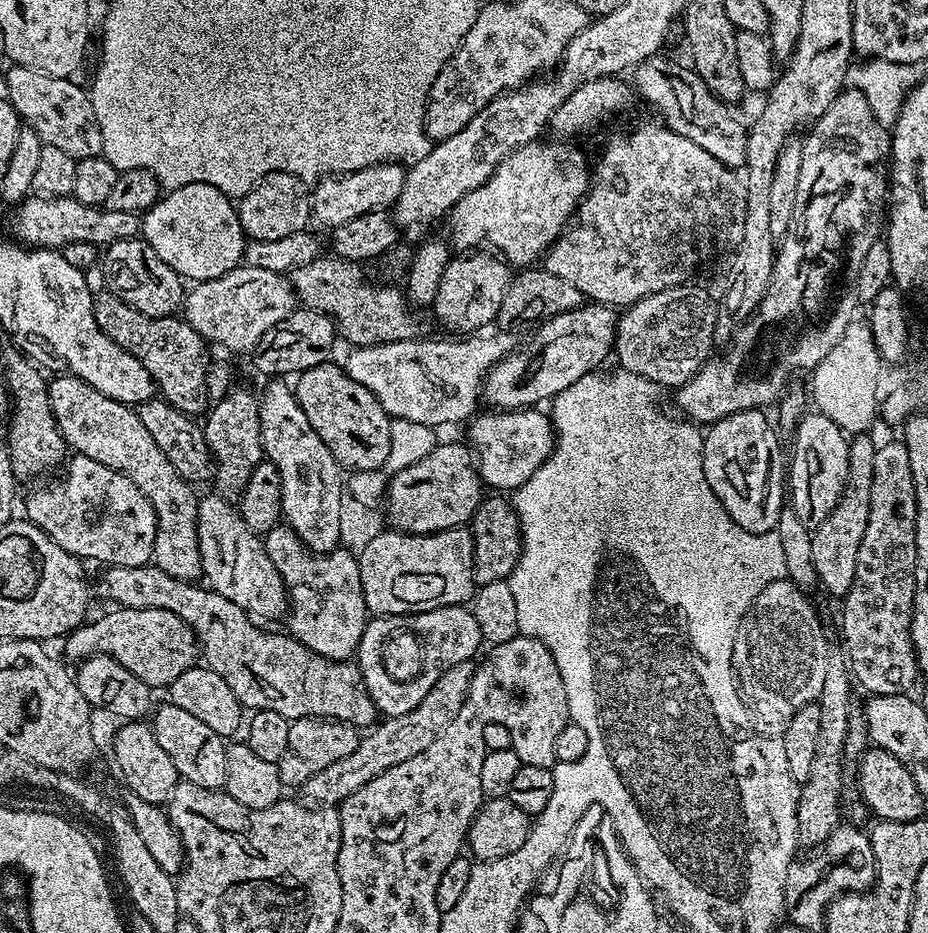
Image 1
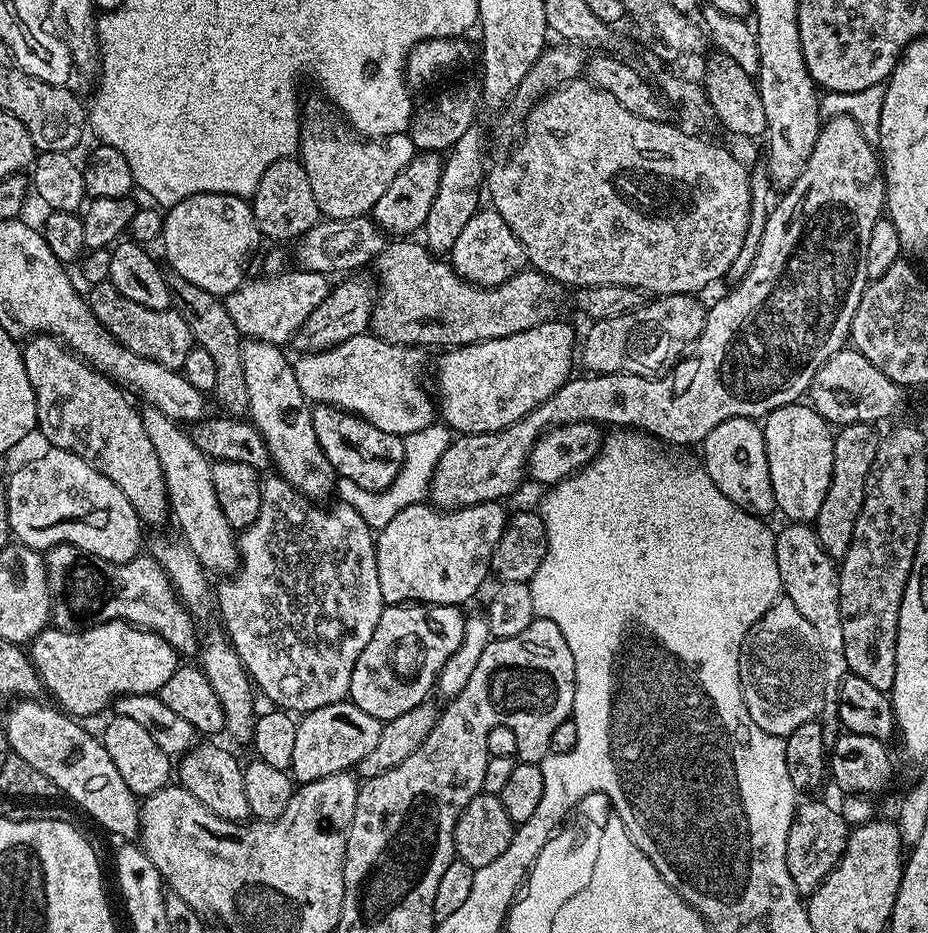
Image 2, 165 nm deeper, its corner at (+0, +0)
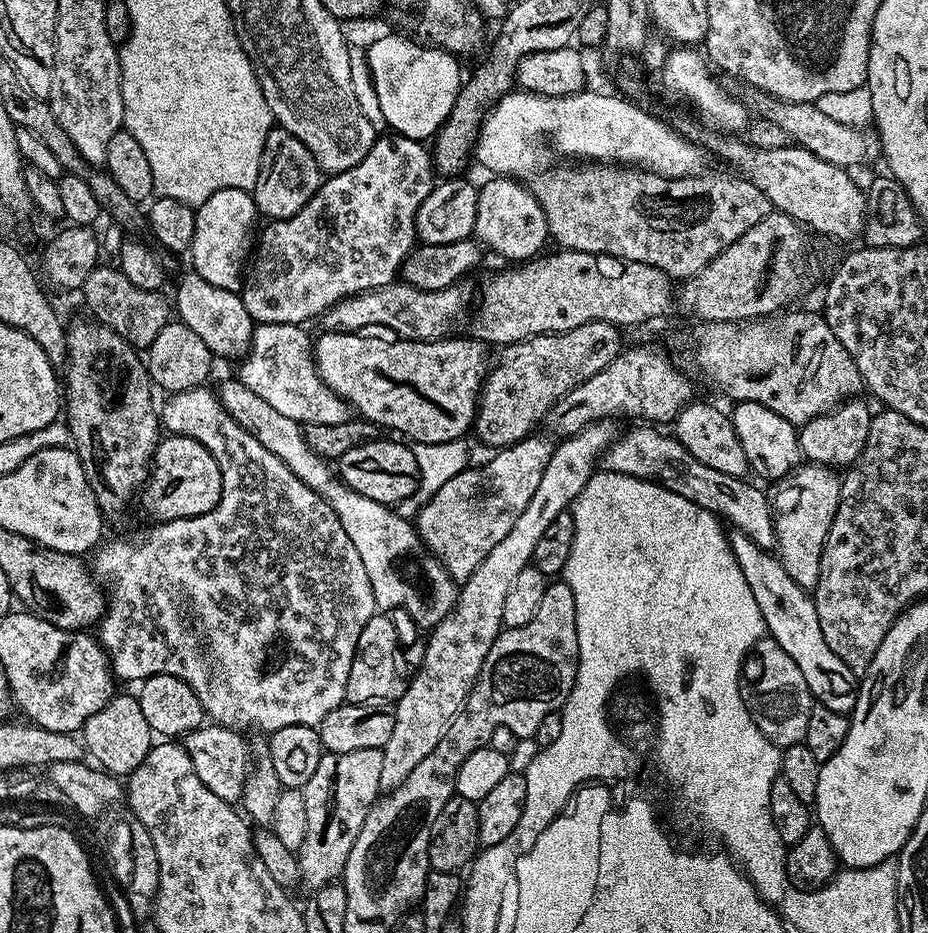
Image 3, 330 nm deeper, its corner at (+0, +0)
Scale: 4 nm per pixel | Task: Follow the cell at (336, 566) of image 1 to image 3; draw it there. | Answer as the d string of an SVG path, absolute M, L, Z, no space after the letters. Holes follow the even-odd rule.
M201 386L201 387L196 387L196 388L192 388L192 389L186 389L186 390L185 390L185 392L174 392L174 393L171 393L171 395L169 395L169 396L168 396L168 397L167 397L167 399L169 399L169 400L168 400L168 401L166 401L166 402L165 402L165 404L164 404L164 405L162 405L162 406L161 406L161 405L159 405L159 408L158 408L158 415L159 415L159 418L160 418L160 422L161 422L161 425L163 425L163 427L164 427L164 428L165 428L165 429L167 429L167 431L168 431L168 432L169 432L169 433L171 433L171 435L173 435L173 436L185 436L185 437L186 437L186 438L194 438L194 439L195 439L195 440L197 440L197 441L198 441L198 442L202 442L202 446L206 446L206 450L210 450L210 454L214 454L214 462L218 462L218 470L222 470L222 494L221 494L221 495L220 495L220 501L219 501L219 502L218 502L218 506L214 506L214 510L210 510L210 511L209 511L209 512L207 512L207 513L206 513L206 514L202 514L202 515L201 515L201 516L187 516L187 517L186 517L186 518L182 518L182 519L181 519L181 520L165 520L165 521L163 521L163 522L160 522L160 523L157 523L157 524L156 524L156 525L155 525L155 526L156 526L156 527L157 527L157 528L152 528L152 529L150 529L150 530L149 530L149 532L148 532L148 536L144 536L144 537L142 537L142 538L141 538L141 540L112 540L112 541L110 541L110 542L109 542L109 544L107 544L107 542L104 542L104 543L101 543L101 544L100 544L100 545L99 545L99 547L97 547L97 548L96 548L96 549L95 549L95 552L94 552L94 555L93 555L93 556L92 556L92 557L91 557L91 559L92 559L92 558L93 558L93 560L90 560L90 567L91 567L91 569L92 569L92 571L93 571L93 573L94 573L94 575L95 575L95 577L96 577L96 579L97 579L97 581L99 581L99 583L100 583L100 584L101 584L101 585L104 585L104 586L107 586L107 587L108 587L108 588L109 588L109 589L110 589L110 599L109 599L109 600L108 600L108 601L107 601L107 604L106 604L106 611L105 611L105 613L104 613L104 615L103 615L103 616L101 616L101 617L100 617L100 619L99 619L99 621L98 621L98 629L99 629L99 628L100 628L100 632L99 632L99 631L98 631L98 639L99 639L99 641L100 641L100 644L101 644L101 646L103 646L103 648L104 648L104 652L105 652L105 654L106 654L106 655L108 655L108 663L109 663L109 664L111 664L111 665L112 665L112 674L113 674L113 677L115 677L115 679L116 679L116 680L117 680L117 681L120 681L120 680L136 680L136 681L135 681L135 682L143 682L143 681L146 681L146 680L149 680L149 678L150 678L150 677L151 677L151 676L157 676L157 675L158 675L158 674L170 674L170 675L171 675L171 676L173 676L173 677L174 677L174 678L182 678L182 682L186 682L186 686L190 686L190 690L194 690L194 694L198 694L198 702L202 702L202 706L203 706L203 707L204 707L204 714L205 714L205 717L207 717L207 719L208 719L208 720L209 720L209 721L212 721L212 722L215 722L215 723L218 723L218 724L221 724L221 725L222 725L222 726L223 726L223 728L234 728L234 729L237 729L237 730L245 730L245 729L244 729L244 728L256 728L256 729L252 729L252 730L259 730L259 731L260 731L260 732L261 732L261 733L264 733L264 734L271 734L271 733L274 733L274 732L277 732L277 731L278 731L278 730L282 730L282 726L298 726L298 725L299 725L299 724L310 724L310 725L313 725L313 726L316 726L316 725L319 725L319 722L320 722L320 720L321 720L321 719L322 719L322 718L326 718L326 714L330 714L330 710L334 710L334 709L335 709L335 708L336 708L336 707L337 707L337 706L339 706L339 705L340 705L340 704L343 704L343 703L345 703L345 699L344 699L344 695L345 695L345 694L346 694L346 682L347 682L347 681L348 681L348 679L349 679L349 678L350 678L350 666L351 666L351 665L352 665L352 663L353 663L353 662L354 662L354 654L355 654L355 653L356 653L356 647L357 647L357 646L358 646L358 638L359 638L359 637L360 637L360 635L361 635L361 634L362 634L362 630L363 630L363 629L364 629L364 627L365 627L365 626L366 626L366 622L370 622L370 618L371 618L371 617L372 617L372 616L374 616L374 615L377 615L377 612L378 612L378 609L377 609L377 607L376 607L376 603L375 603L375 602L374 602L374 590L370 590L370 577L369 577L369 576L367 576L367 574L366 574L366 566L362 566L362 558L358 558L358 550L354 550L354 542L350 542L350 537L348 537L348 535L346 535L346 530L342 530L342 522L338 522L338 514L334 514L334 510L333 510L333 509L332 509L332 508L331 508L331 507L330 507L330 505L329 505L329 504L328 504L328 503L327 503L327 502L325 502L325 501L324 501L324 499L323 499L323 498L321 498L321 496L319 496L319 494L317 494L317 492L315 492L315 491L314 491L314 490L310 490L310 486L306 486L306 485L305 485L305 484L303 484L303 483L302 483L302 481L301 481L301 480L300 480L300 479L298 479L298 478L297 478L297 476L295 476L295 474L293 474L293 472L291 472L291 471L290 471L290 469L288 469L288 468L287 468L287 466L286 466L286 465L285 465L285 464L284 464L284 463L282 463L282 461L280 461L280 460L279 460L279 459L278 459L278 458L274 458L274 454L270 454L270 450L266 450L266 446L262 446L262 442L258 442L258 438L254 438L254 434L250 434L250 433L249 433L249 432L247 432L247 431L246 431L246 430L242 430L242 426L241 426L241 425L240 425L240 423L239 423L239 422L237 422L237 421L236 421L236 419L235 419L235 418L234 418L234 417L232 417L232 416L231 416L231 415L230 415L230 413L228 413L228 412L227 412L227 411L226 411L226 409L225 409L225 408L224 408L224 407L223 407L223 406L222 406L222 402L221 402L221 401L220 401L220 397L219 397L219 395L217 395L217 393L216 393L216 392L215 392L215 391L213 391L213 389L212 389L212 392L211 392L211 390L210 390L210 389L209 389L209 388L210 388L210 387L208 387L208 386ZM183 596L184 596L184 600L185 600L185 602L186 602L186 603L188 603L188 608L189 608L189 610L190 610L190 611L192 611L192 612L193 612L193 614L194 614L194 615L196 615L196 620L197 620L197 622L198 622L198 623L200 623L200 628L201 628L201 630L202 630L202 631L204 631L204 640L205 640L205 642L206 642L206 643L208 643L208 652L204 652L204 648L203 648L203 646L202 646L202 645L200 645L200 640L199 640L199 638L198 638L198 637L196 637L196 636L195 636L195 634L194 634L194 633L192 633L192 632L191 632L191 630L190 630L190 629L188 629L188 620L187 620L187 618L186 618L186 617L184 617L184 608L183 608L183 606L182 606L182 605L180 605L180 599L182 599L182 598L183 598Z

